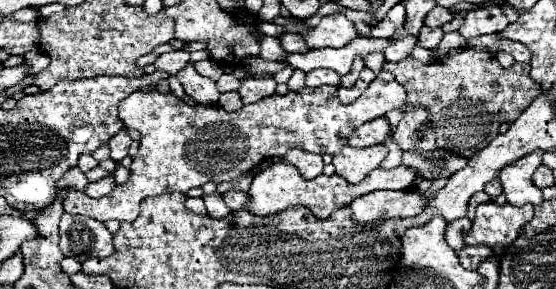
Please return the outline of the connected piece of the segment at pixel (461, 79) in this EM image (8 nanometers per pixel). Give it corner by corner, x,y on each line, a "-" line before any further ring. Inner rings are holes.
464,48
456,56
448,56
444,60
436,60
430,64
420,64
418,60
412,58
404,58
402,62
386,62
384,70
392,72
394,78
406,88
410,104
422,104
430,108
430,114
434,116
438,148
452,150
464,158
470,158
472,154
486,148
492,142
492,138
498,134
498,126
504,122
512,124
540,94
538,82
530,78
528,62
526,64
516,62
510,68
502,68
492,52
478,52
472,48

